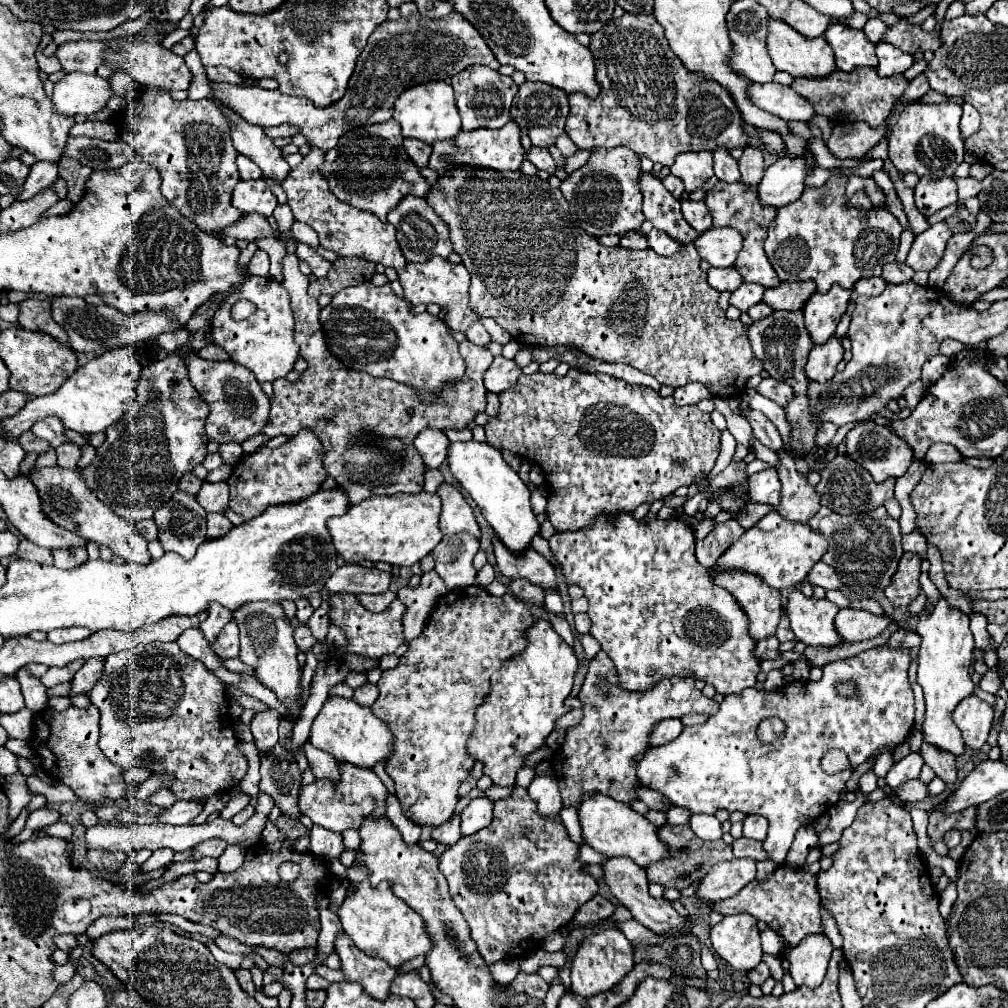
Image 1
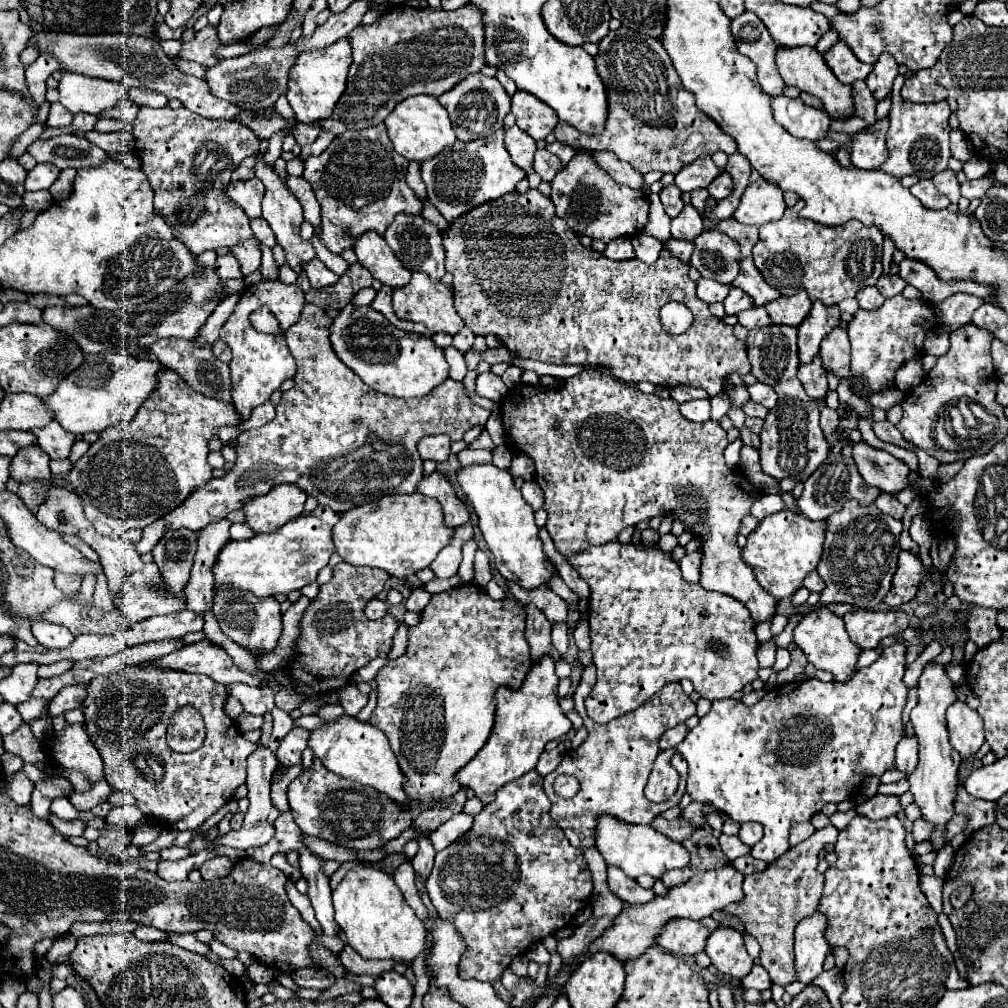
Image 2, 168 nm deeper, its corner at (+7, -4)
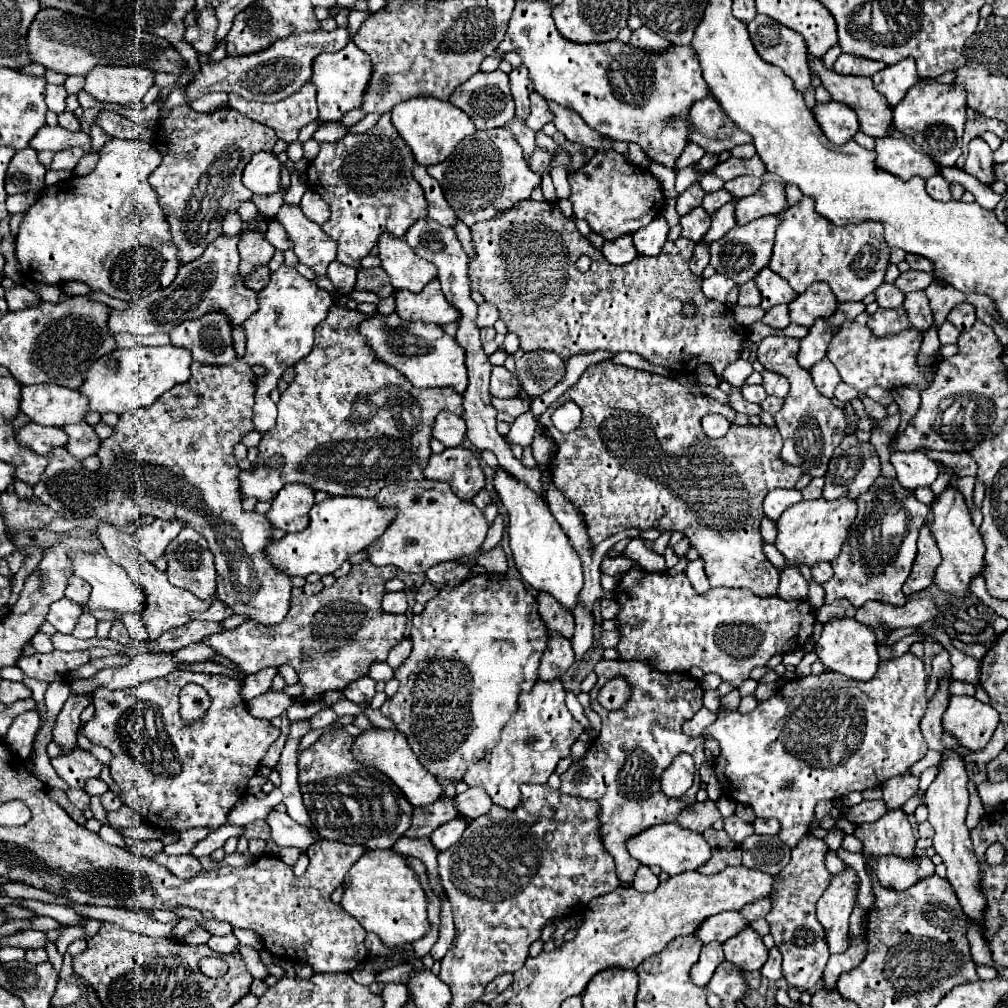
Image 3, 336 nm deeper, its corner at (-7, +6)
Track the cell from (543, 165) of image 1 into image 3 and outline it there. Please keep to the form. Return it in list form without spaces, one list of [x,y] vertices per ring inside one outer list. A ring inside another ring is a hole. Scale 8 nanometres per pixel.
[[[525,66],[513,68],[509,72],[509,82],[511,82],[511,94],[515,100],[515,116],[525,120],[529,116],[529,94],[533,92],[533,84],[529,82],[529,72]]]

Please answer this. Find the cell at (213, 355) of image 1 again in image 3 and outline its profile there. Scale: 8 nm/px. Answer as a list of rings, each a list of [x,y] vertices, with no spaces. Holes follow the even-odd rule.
[[[233,328],[233,344],[235,344],[235,352],[239,358],[245,356],[245,332],[243,328]]]

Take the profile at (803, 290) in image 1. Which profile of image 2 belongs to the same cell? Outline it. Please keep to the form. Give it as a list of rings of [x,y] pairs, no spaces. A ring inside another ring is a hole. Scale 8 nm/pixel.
[[[801,290],[799,294],[793,296],[781,296],[773,302],[769,302],[765,306],[767,314],[771,316],[771,320],[775,324],[791,324],[791,326],[799,326],[803,322],[803,318],[809,314],[811,310],[811,300],[805,294],[805,290]]]

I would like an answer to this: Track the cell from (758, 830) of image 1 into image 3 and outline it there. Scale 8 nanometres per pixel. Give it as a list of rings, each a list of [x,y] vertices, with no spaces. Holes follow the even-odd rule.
[[[757,818],[755,822],[753,822],[753,828],[755,828],[755,834],[769,834],[769,836],[773,836],[773,834],[779,834],[779,822],[777,820],[765,820],[765,818]]]

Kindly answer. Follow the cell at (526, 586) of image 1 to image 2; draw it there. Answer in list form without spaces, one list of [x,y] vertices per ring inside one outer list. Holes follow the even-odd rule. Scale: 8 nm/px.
[[[525,606],[525,612],[525,640],[531,646],[531,660],[537,660],[551,652],[551,622],[537,610],[537,606]]]

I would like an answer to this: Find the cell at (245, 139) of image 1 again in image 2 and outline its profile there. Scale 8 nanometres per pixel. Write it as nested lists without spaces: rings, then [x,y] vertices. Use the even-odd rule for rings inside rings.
[[[255,154],[255,176],[265,184],[265,198],[263,198],[263,218],[269,222],[269,226],[273,228],[275,236],[277,236],[277,242],[285,248],[287,252],[287,262],[291,264],[291,268],[299,274],[301,272],[301,262],[309,262],[315,258],[315,250],[311,246],[311,242],[303,242],[299,238],[299,226],[303,222],[303,208],[301,208],[301,202],[299,198],[295,198],[295,194],[289,190],[287,182],[275,172],[273,166],[269,166],[265,160],[263,160],[263,154]]]

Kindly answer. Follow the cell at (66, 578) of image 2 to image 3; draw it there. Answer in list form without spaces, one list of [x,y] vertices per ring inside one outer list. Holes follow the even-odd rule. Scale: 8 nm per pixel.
[[[71,576],[71,578],[69,578],[69,586],[67,586],[67,590],[65,590],[65,596],[67,596],[67,598],[71,598],[73,602],[85,606],[87,600],[89,600],[89,592],[91,592],[91,586],[89,586],[85,580],[81,580],[81,578],[77,578],[77,576]]]

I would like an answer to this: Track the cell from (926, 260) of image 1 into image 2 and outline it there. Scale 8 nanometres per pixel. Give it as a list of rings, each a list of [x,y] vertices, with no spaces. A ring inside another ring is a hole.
[[[905,258],[899,264],[899,276],[919,288],[923,292],[923,300],[931,302],[931,304],[939,304],[943,302],[947,296],[955,294],[955,292],[965,292],[983,299],[990,296],[993,290],[989,285],[982,285],[972,281],[950,281],[945,282],[941,278],[937,278],[937,274],[933,274],[933,270],[929,270],[929,266],[925,266],[923,262],[915,262],[913,258]]]

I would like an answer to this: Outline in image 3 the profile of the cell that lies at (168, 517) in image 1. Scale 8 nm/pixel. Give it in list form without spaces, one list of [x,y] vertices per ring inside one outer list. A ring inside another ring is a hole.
[[[183,528],[179,536],[167,546],[167,576],[173,586],[193,592],[201,600],[209,600],[217,590],[217,574],[213,554],[207,540],[191,528]]]

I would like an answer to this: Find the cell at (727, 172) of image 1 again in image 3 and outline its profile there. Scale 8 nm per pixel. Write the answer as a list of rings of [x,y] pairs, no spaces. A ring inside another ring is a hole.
[[[739,176],[735,180],[725,182],[725,190],[729,190],[735,198],[743,198],[743,196],[751,196],[761,188],[763,180],[755,178],[755,176]]]

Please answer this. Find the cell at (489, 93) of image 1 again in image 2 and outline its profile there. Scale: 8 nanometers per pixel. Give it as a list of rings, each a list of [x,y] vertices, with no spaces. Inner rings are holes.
[[[469,74],[457,86],[439,96],[441,106],[447,108],[453,122],[453,130],[461,142],[471,142],[477,138],[487,138],[499,128],[503,128],[503,118],[511,112],[511,96],[505,92],[497,78],[487,78],[483,74]]]

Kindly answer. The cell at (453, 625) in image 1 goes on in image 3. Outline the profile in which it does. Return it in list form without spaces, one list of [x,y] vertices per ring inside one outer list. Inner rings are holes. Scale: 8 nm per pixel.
[[[477,574],[459,586],[441,588],[439,594],[425,604],[423,612],[413,616],[411,640],[411,656],[395,670],[395,678],[401,682],[399,692],[381,706],[381,714],[395,722],[419,762],[431,774],[445,780],[461,780],[471,764],[495,748],[503,726],[515,714],[517,696],[535,686],[549,632],[537,612],[535,596],[519,578]]]

